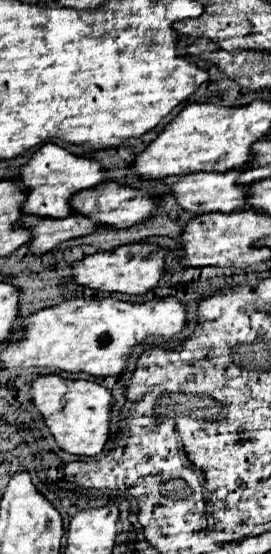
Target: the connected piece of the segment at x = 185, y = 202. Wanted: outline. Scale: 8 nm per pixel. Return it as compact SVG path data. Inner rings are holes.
M240 170L230 172L196 172L182 176L170 186L178 206L192 214L236 212L246 204L246 186L234 184Z

